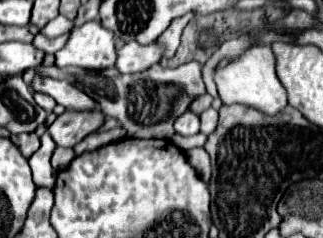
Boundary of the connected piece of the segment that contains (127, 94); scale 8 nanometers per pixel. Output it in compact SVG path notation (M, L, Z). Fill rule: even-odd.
M187 62L177 68L163 68L161 64L151 66L139 74L119 74L117 68L107 70L85 70L85 68L41 68L39 74L49 74L53 78L69 80L87 96L91 96L105 116L113 116L121 128L131 138L163 138L171 140L175 136L175 120L185 114L193 98L207 94L203 84L203 64Z

